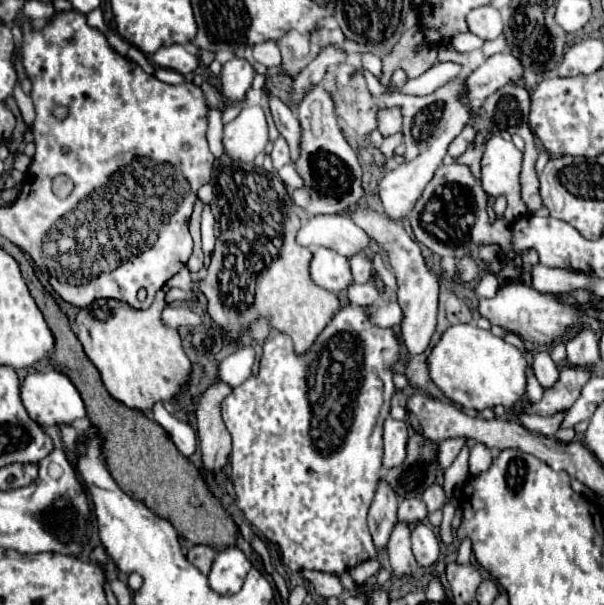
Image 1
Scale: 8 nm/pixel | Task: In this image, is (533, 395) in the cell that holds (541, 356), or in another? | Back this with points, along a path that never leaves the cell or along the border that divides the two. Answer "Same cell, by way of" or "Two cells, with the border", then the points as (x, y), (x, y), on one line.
Two cells, with the border (531, 367), (534, 370), (534, 373), (536, 374), (536, 377), (538, 378), (540, 385), (542, 385), (542, 387), (544, 388)

